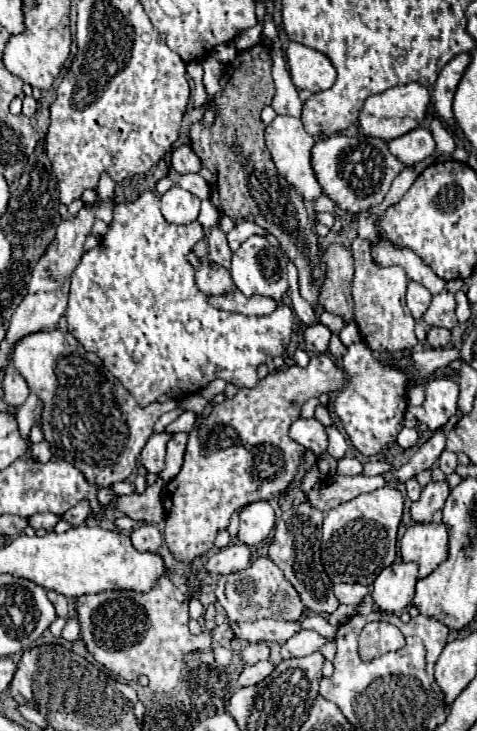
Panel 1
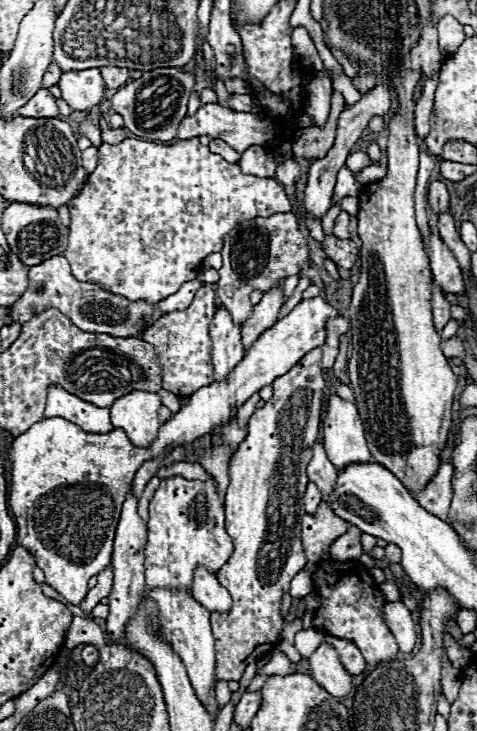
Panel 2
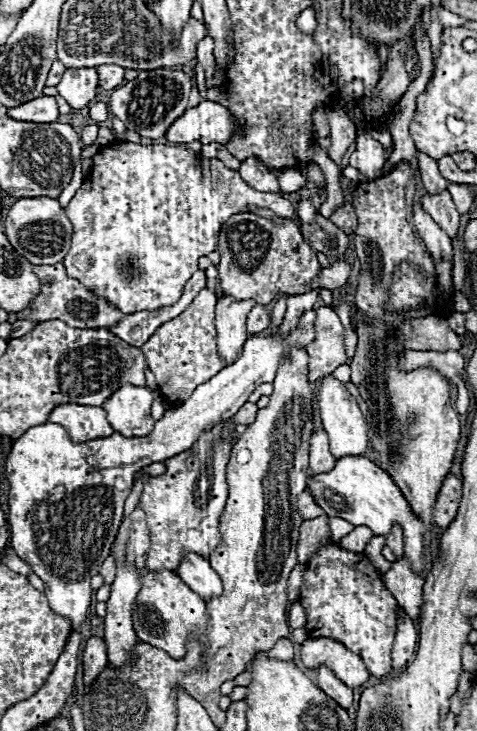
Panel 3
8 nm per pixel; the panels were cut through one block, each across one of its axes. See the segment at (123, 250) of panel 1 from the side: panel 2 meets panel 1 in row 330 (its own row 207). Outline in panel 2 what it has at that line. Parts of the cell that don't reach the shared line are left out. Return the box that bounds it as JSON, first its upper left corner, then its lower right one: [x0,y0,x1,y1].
[64,138,290,302]

